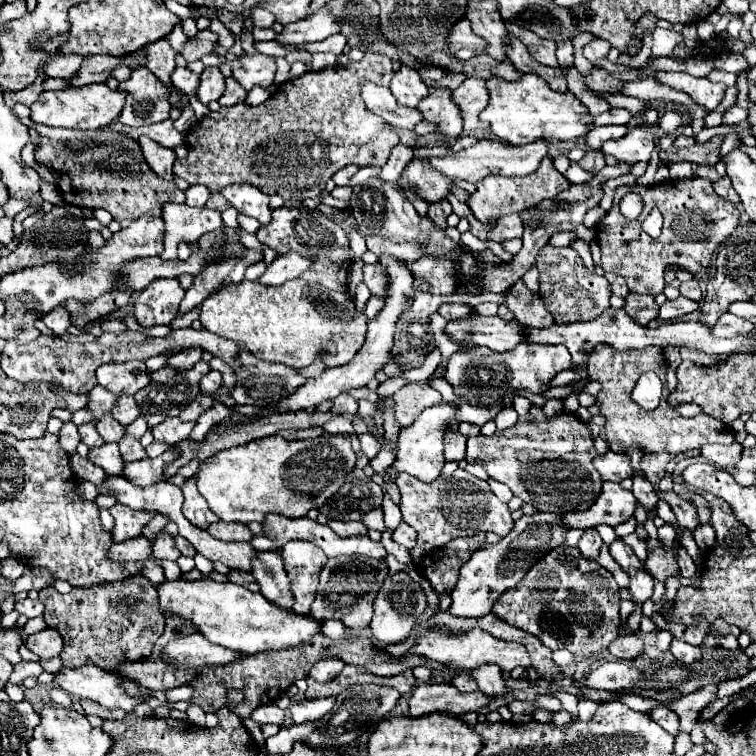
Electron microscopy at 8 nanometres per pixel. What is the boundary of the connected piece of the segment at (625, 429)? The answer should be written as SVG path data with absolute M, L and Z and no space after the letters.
M599 344L590 354L588 362L588 375L592 380L603 384L599 396L597 396L597 404L601 408L601 414L607 418L605 422L605 432L607 432L607 440L609 440L609 448L613 452L625 452L627 446L641 446L643 450L643 470L645 476L651 484L659 484L659 480L665 476L665 466L681 452L685 450L693 450L693 448L701 448L707 442L715 442L715 444L733 444L735 438L729 432L729 428L707 416L707 414L699 414L693 418L683 418L677 410L673 410L671 406L667 406L667 396L669 390L665 386L663 390L663 398L661 404L655 410L643 410L633 398L631 392L639 380L639 376L643 372L655 372L659 378L665 378L667 372L667 360L663 356L663 350L659 346L649 346L645 350L613 350L609 346Z

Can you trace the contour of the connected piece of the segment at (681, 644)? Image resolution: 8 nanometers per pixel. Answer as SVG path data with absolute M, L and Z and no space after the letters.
M673 638L671 640L671 646L669 646L671 654L675 656L675 660L679 660L681 664L693 664L701 658L701 650L697 646L691 646L689 642L685 640L679 640L679 638Z

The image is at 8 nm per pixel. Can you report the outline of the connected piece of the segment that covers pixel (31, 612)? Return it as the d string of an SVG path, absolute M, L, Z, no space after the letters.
M25 598L25 600L19 600L15 604L15 608L25 614L27 618L35 618L35 616L41 616L43 614L43 604L39 600L31 600L31 598Z

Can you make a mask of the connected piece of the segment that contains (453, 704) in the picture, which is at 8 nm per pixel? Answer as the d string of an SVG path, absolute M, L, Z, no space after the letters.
M417 684L413 688L413 694L409 696L409 716L417 718L417 716L425 716L429 712L449 712L453 716L463 716L465 712L471 712L471 710L479 712L489 702L491 702L491 698L479 690L463 694L453 684Z

